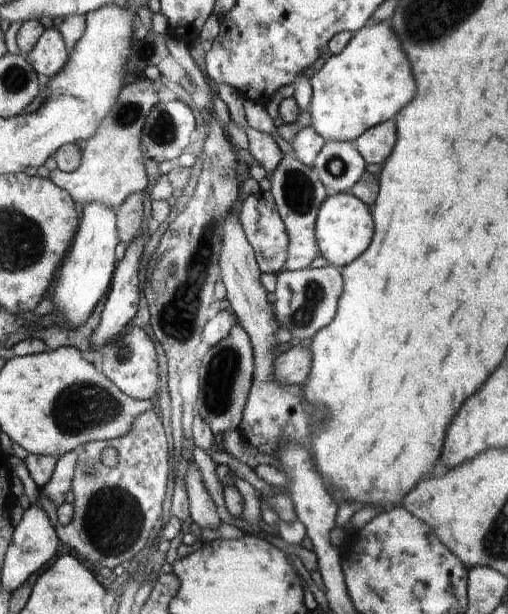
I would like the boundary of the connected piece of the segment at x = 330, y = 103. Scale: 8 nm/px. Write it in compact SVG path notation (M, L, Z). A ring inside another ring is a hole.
M390 21L363 26L340 54L332 55L310 78L312 128L326 141L355 141L369 128L394 119L414 98L412 76L410 62Z

